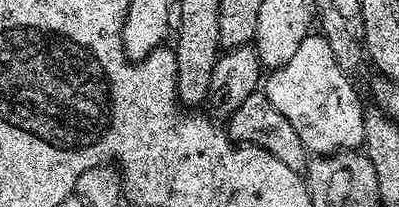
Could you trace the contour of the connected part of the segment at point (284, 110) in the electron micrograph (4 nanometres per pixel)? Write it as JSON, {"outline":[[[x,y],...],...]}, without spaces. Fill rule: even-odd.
{"outline":[[[309,33],[298,45],[298,50],[286,65],[275,68],[263,84],[263,94],[282,117],[294,125],[298,137],[313,156],[330,155],[338,151],[351,151],[364,142],[366,108],[351,83],[349,72],[336,59],[334,49],[320,33]]]}

